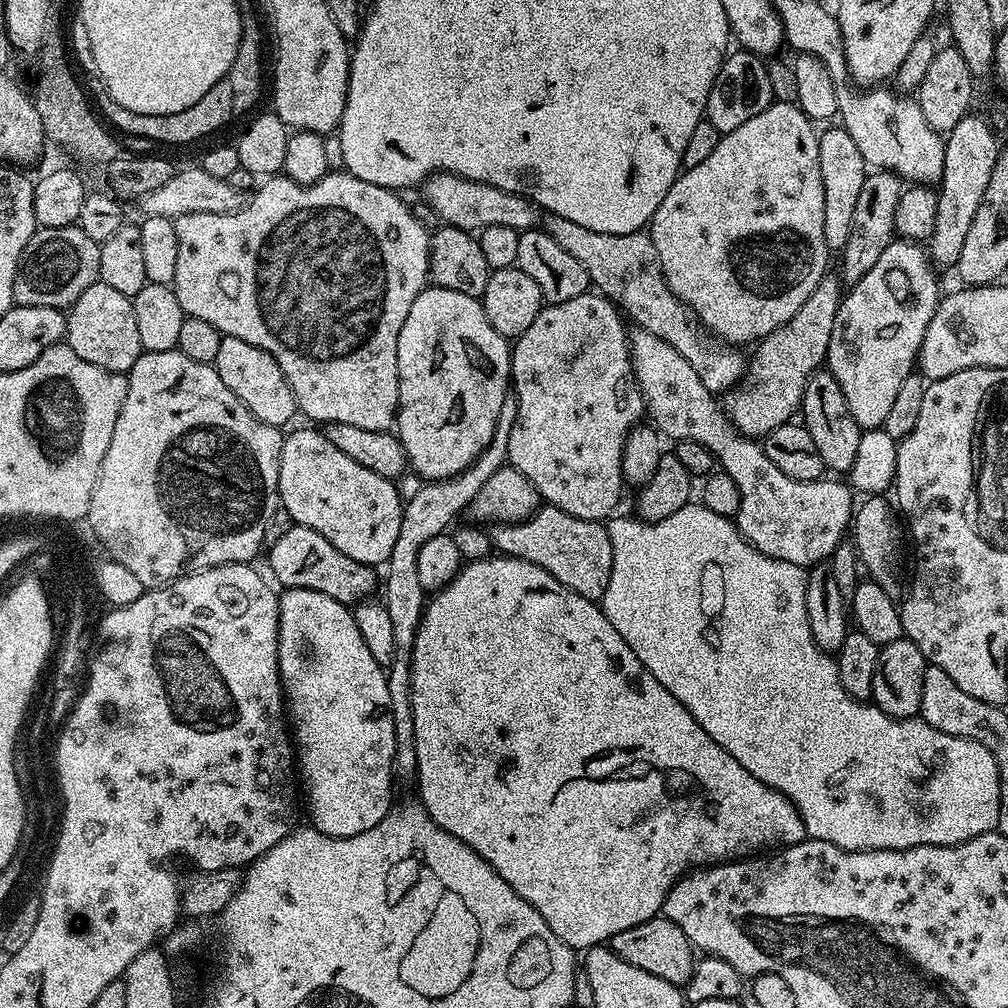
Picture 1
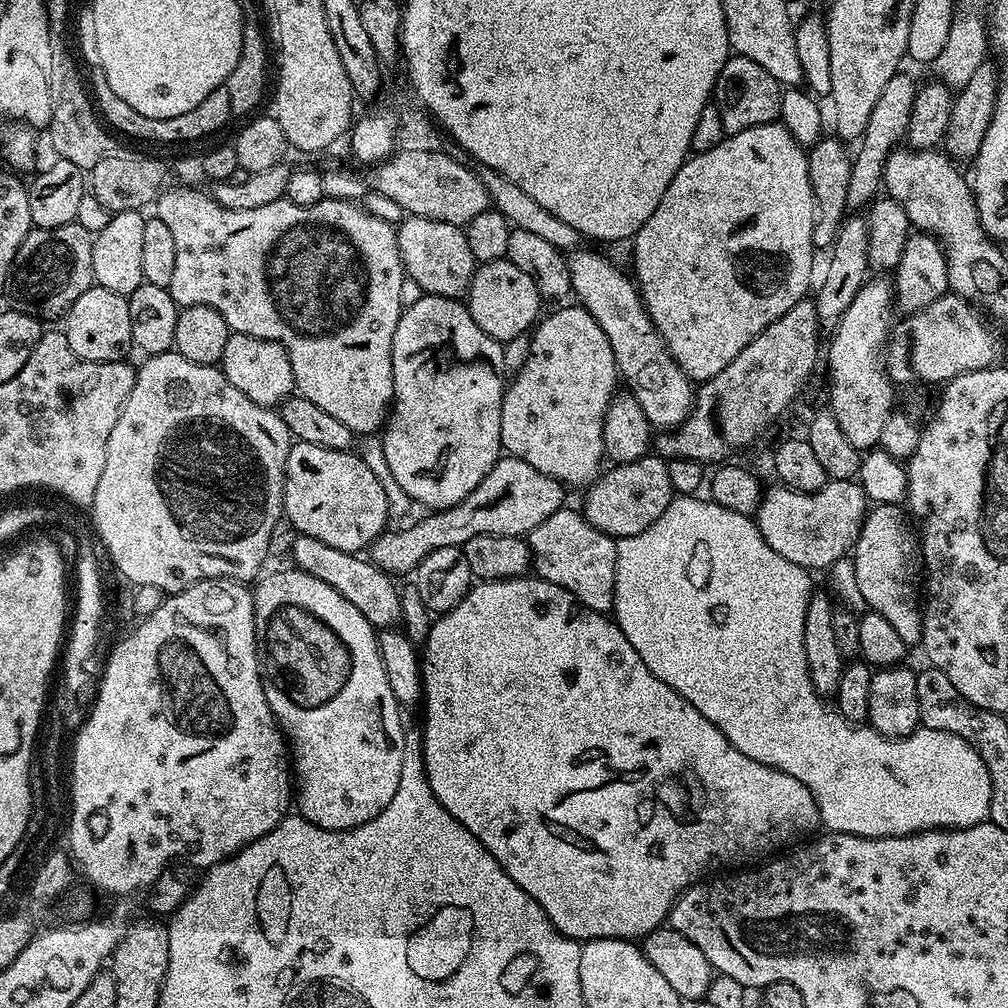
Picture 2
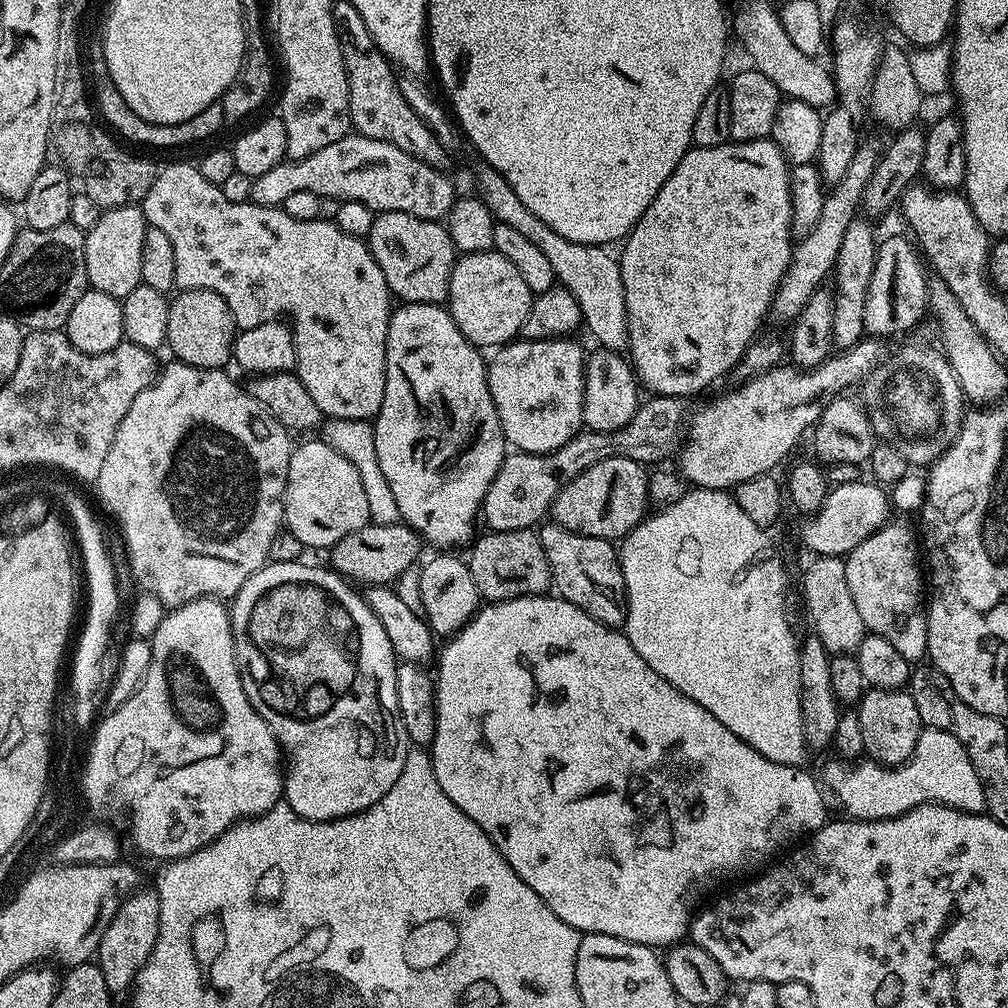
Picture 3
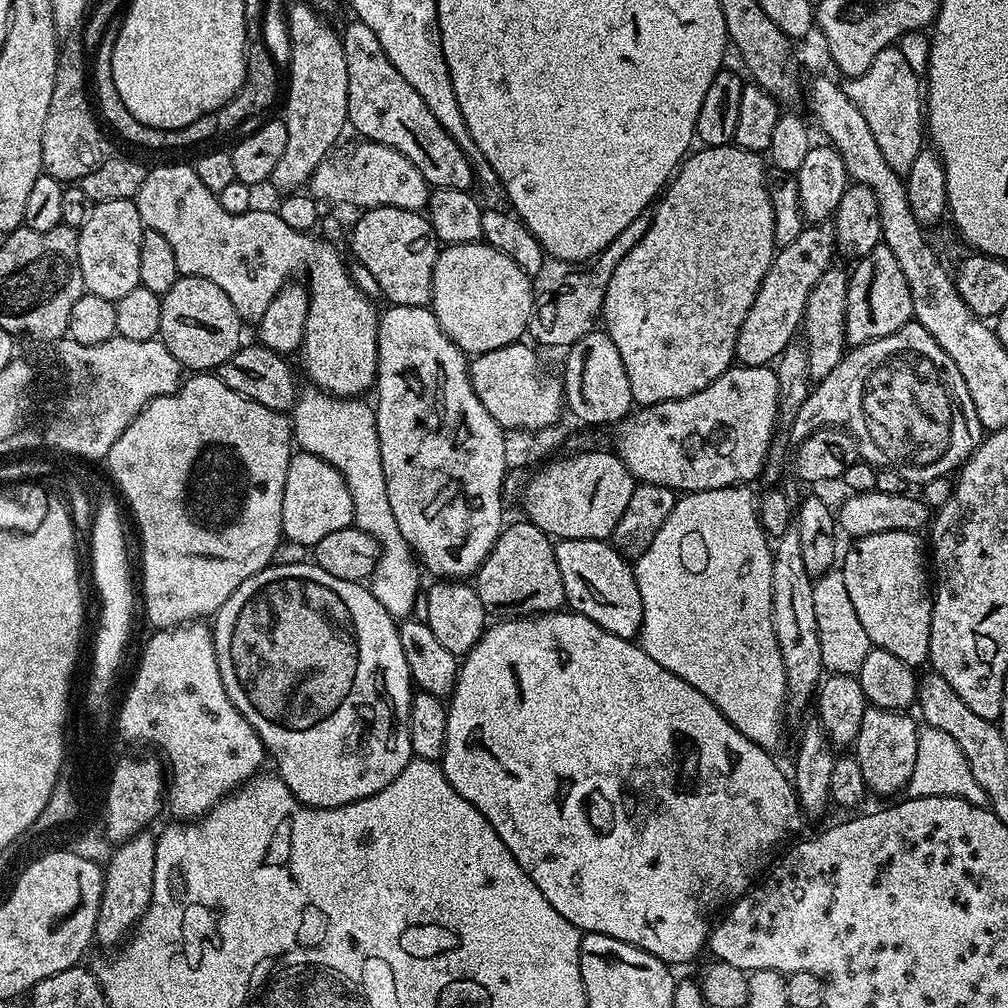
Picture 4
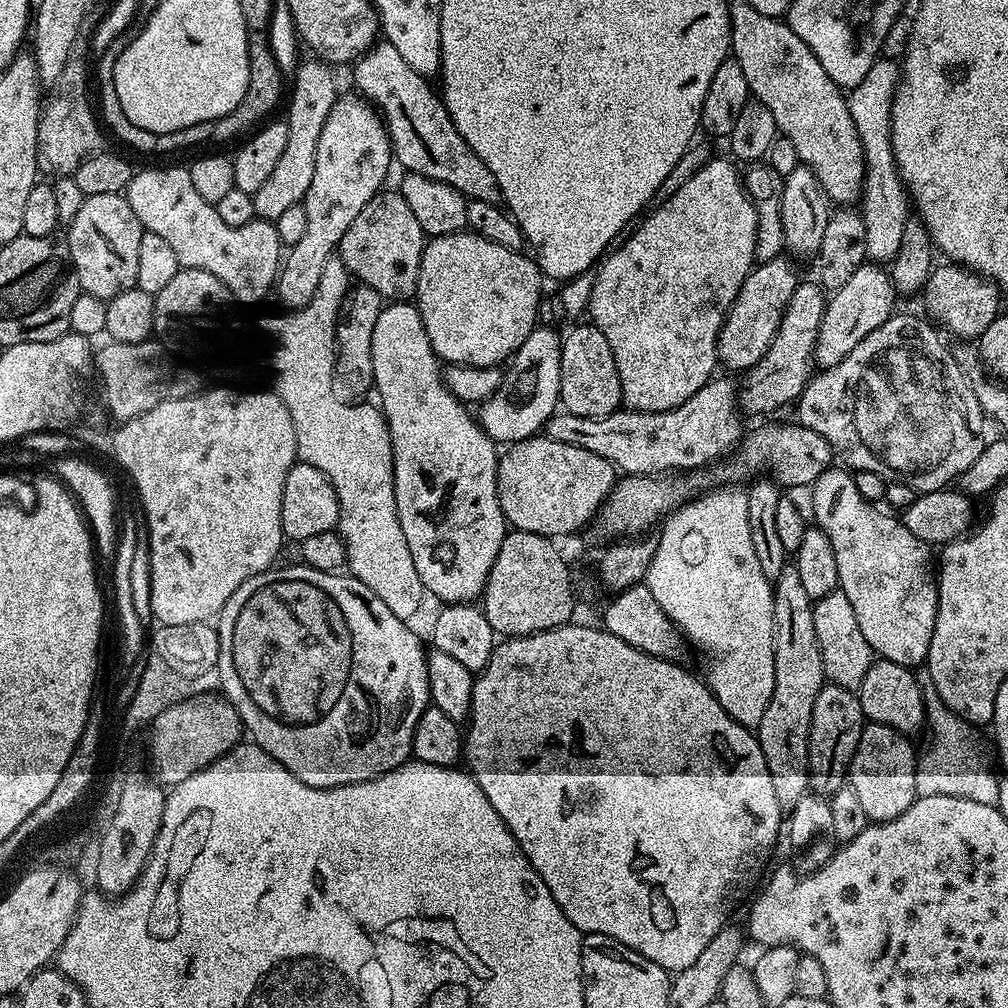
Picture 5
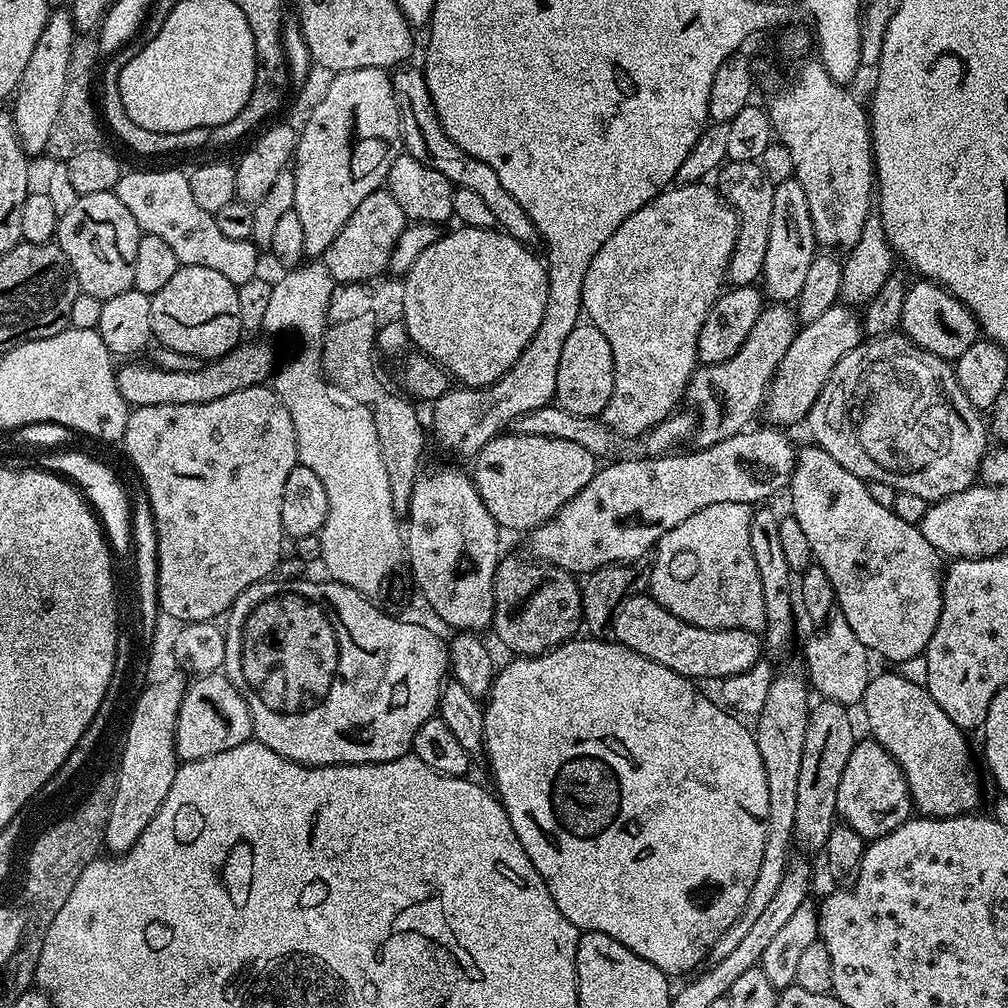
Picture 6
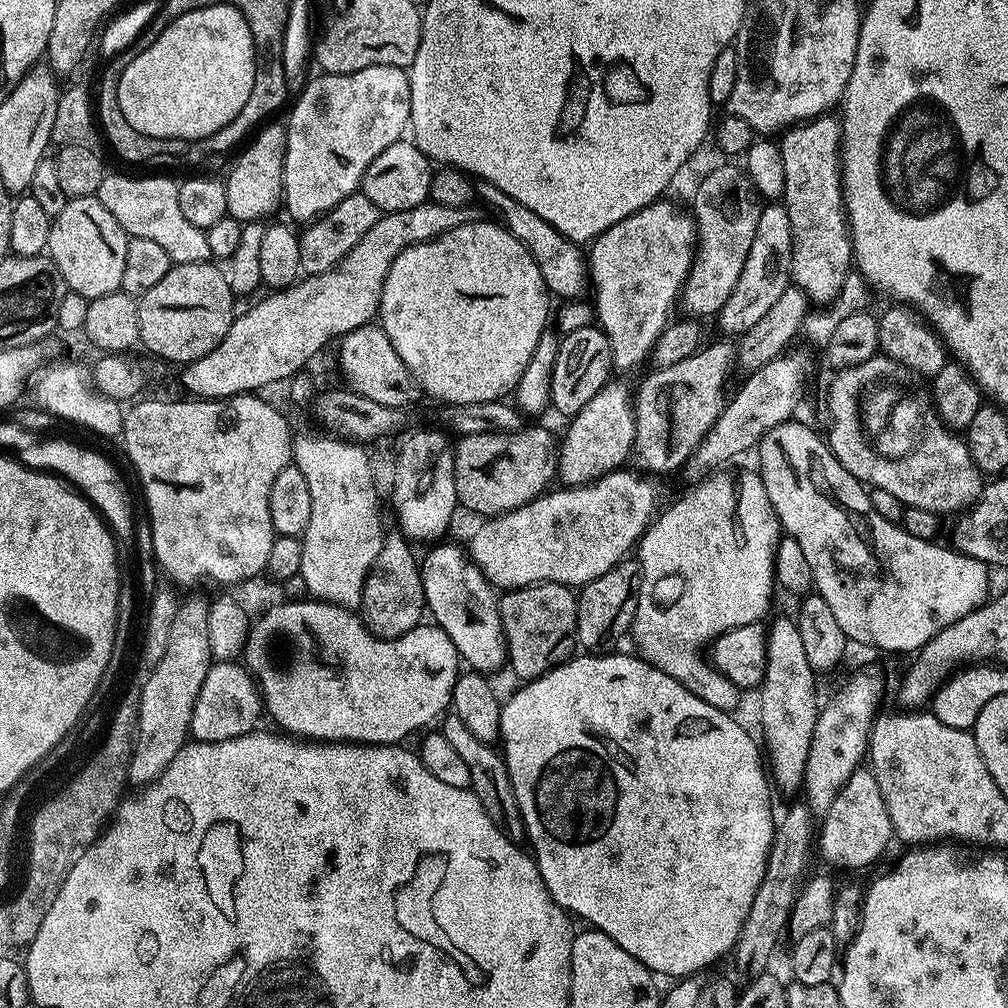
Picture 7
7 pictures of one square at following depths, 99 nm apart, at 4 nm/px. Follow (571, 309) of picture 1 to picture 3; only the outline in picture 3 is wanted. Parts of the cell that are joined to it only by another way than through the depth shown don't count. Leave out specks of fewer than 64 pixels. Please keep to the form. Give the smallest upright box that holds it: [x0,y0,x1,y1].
[488,338,586,456]

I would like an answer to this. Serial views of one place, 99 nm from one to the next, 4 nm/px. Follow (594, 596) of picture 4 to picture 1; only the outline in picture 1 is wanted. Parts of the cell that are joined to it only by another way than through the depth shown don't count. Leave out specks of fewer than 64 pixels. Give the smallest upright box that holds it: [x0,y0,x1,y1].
[490,503,614,601]

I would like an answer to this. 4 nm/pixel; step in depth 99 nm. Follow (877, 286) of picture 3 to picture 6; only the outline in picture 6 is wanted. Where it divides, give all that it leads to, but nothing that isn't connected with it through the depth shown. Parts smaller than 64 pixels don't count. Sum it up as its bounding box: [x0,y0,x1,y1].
[762,302,862,426]

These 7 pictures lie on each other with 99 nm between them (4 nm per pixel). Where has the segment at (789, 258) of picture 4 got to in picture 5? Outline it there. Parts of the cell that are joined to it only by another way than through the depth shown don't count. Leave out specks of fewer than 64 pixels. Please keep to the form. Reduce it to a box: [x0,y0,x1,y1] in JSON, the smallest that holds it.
[716,255,798,374]

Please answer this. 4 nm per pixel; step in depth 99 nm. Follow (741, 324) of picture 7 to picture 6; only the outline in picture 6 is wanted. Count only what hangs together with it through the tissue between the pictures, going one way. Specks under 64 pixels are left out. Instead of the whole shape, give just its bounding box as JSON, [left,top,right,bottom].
[762,178,818,302]

